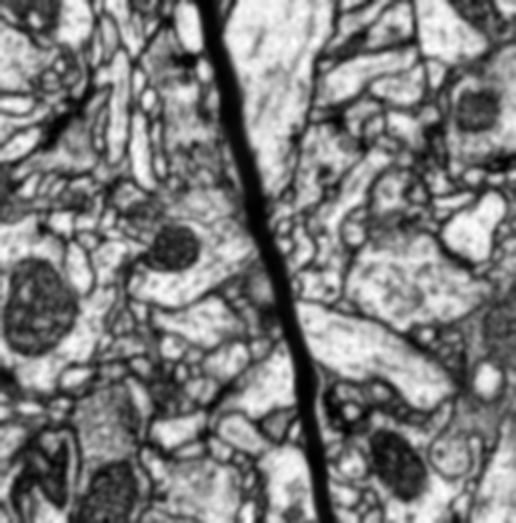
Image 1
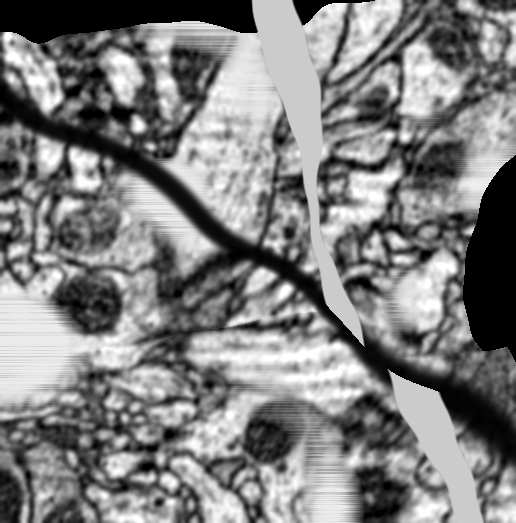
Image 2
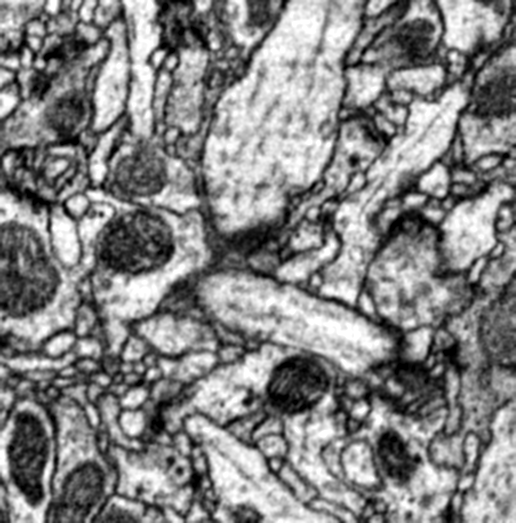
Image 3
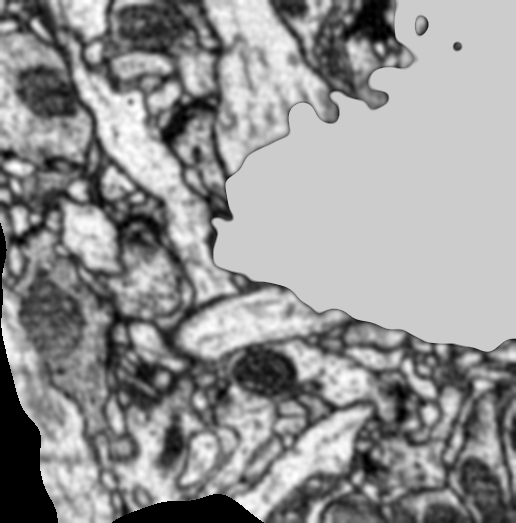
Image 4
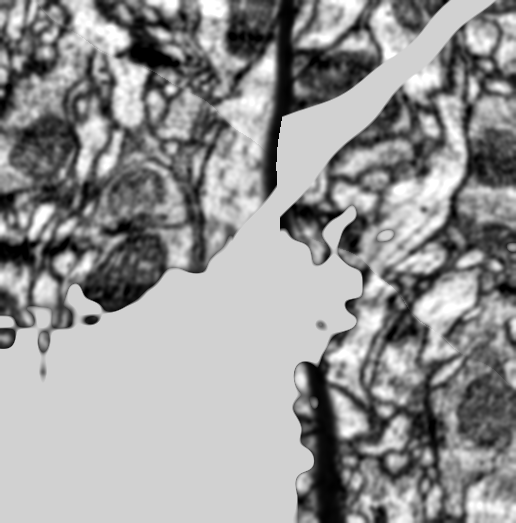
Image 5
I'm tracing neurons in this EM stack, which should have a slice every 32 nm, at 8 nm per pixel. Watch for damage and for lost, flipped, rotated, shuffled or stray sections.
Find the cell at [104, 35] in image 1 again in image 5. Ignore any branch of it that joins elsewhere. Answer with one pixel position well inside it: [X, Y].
[28, 147]

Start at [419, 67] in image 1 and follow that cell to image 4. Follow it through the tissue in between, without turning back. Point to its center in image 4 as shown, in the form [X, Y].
[133, 66]

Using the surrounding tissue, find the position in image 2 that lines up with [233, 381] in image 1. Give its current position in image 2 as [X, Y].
[180, 427]

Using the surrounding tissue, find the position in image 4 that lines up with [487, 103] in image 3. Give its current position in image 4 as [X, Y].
[62, 101]

